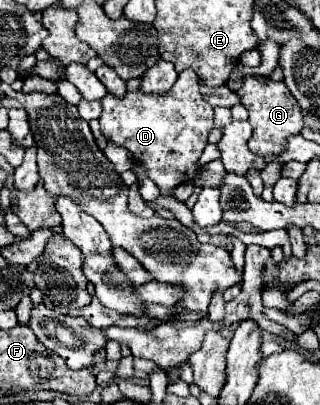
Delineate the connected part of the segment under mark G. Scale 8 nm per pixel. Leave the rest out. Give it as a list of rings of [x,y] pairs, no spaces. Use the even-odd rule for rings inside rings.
[[[248,75],[242,79],[242,87],[238,89],[238,97],[250,113],[248,121],[252,125],[254,133],[248,141],[248,147],[254,155],[268,157],[272,153],[282,151],[286,139],[292,135],[298,135],[300,129],[304,127],[302,109],[282,81],[272,81],[268,77],[250,77]]]

